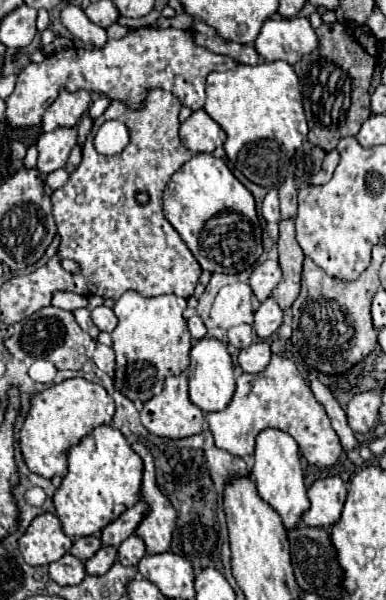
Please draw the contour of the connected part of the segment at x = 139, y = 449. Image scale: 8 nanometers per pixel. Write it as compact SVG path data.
M137 441L133 443L133 451L143 459L143 481L141 481L141 501L149 505L147 513L143 515L141 523L135 529L135 535L145 541L147 553L163 553L169 549L171 543L171 533L175 527L175 509L171 501L159 491L155 485L155 467L153 467L153 457L149 449Z

